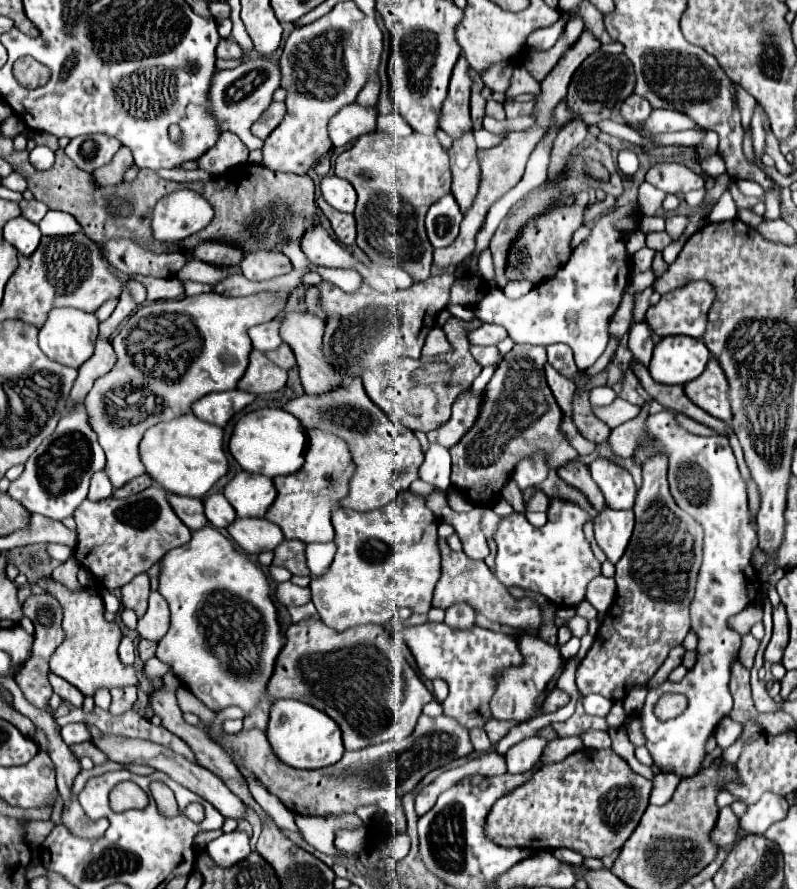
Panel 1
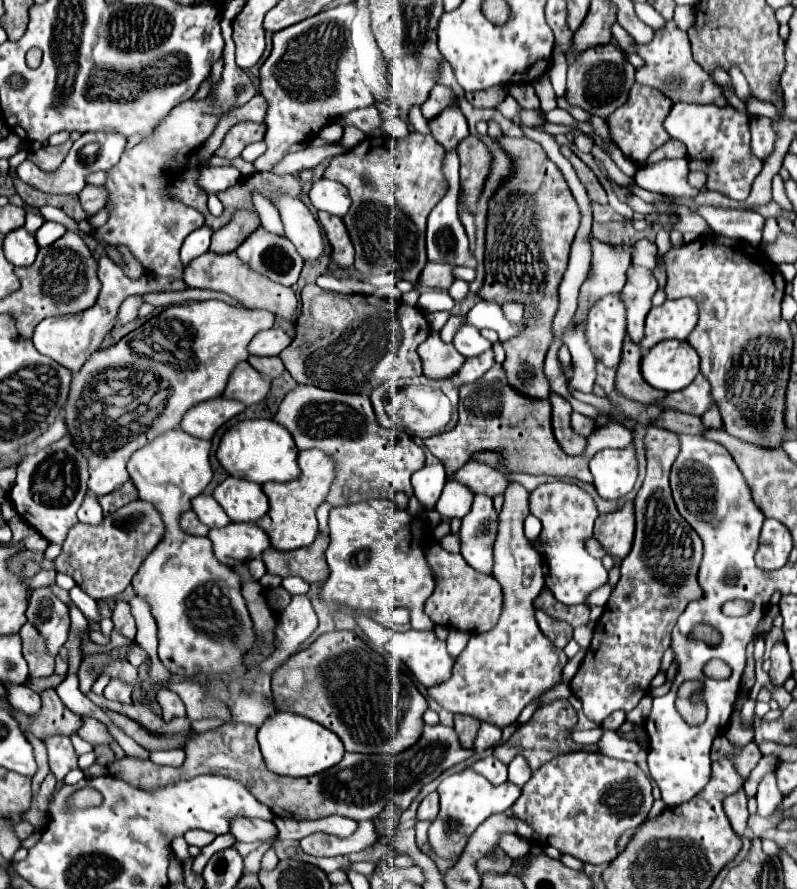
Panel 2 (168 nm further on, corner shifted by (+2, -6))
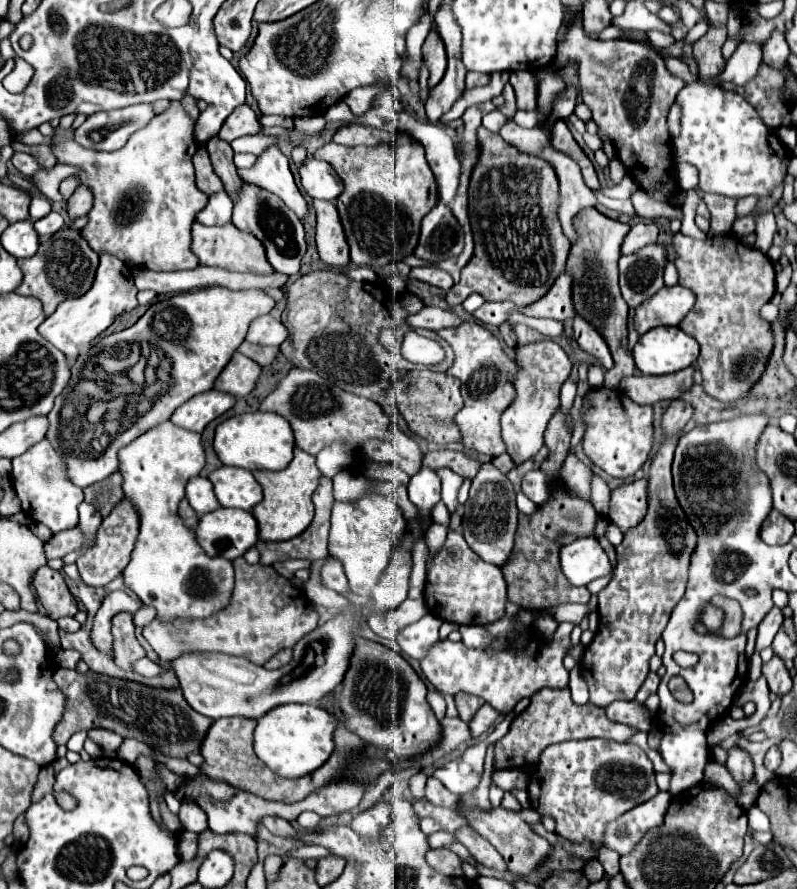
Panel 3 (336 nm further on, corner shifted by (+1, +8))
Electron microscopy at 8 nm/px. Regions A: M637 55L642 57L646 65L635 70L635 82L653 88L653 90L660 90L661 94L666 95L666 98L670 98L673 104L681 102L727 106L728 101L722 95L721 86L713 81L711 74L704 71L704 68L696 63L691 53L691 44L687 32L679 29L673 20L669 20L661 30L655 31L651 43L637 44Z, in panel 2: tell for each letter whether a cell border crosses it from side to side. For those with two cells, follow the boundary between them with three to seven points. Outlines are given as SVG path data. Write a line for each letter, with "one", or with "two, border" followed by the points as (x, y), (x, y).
A: one

